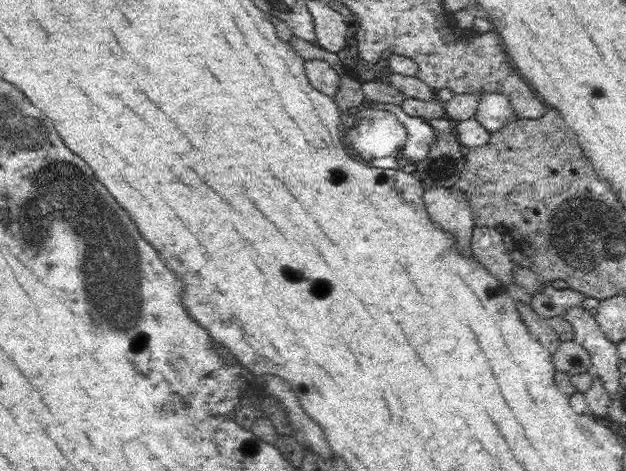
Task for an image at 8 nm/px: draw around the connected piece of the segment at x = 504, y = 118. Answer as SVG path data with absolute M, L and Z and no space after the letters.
M484 92L480 96L475 118L490 134L517 120L509 98L497 92Z

